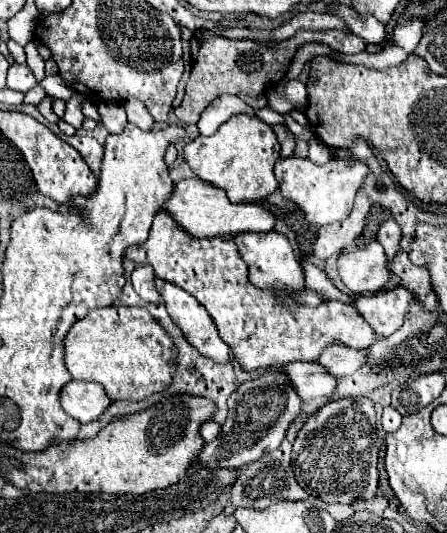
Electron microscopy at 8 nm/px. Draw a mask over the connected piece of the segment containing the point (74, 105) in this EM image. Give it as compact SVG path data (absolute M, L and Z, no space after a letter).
M75 91L75 93L71 95L71 99L67 101L65 115L61 117L65 123L73 125L75 129L79 129L79 127L81 127L81 123L83 123L83 119L85 119L85 115L83 115L83 111L81 111L83 101L85 101L85 95L81 95L81 93L77 93L77 91Z

